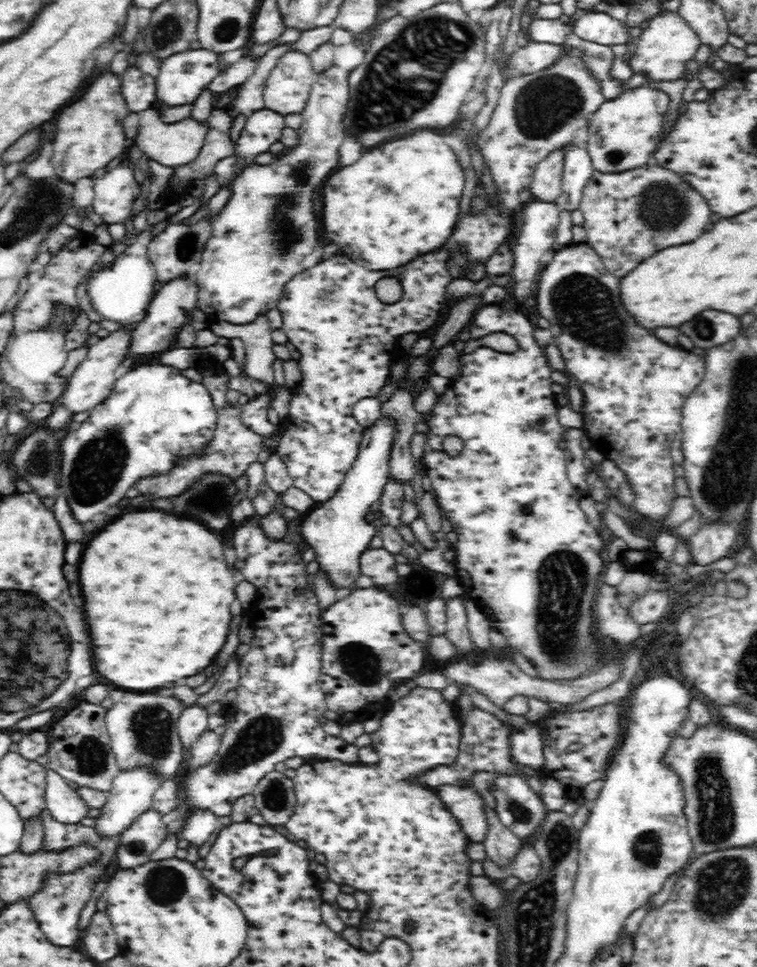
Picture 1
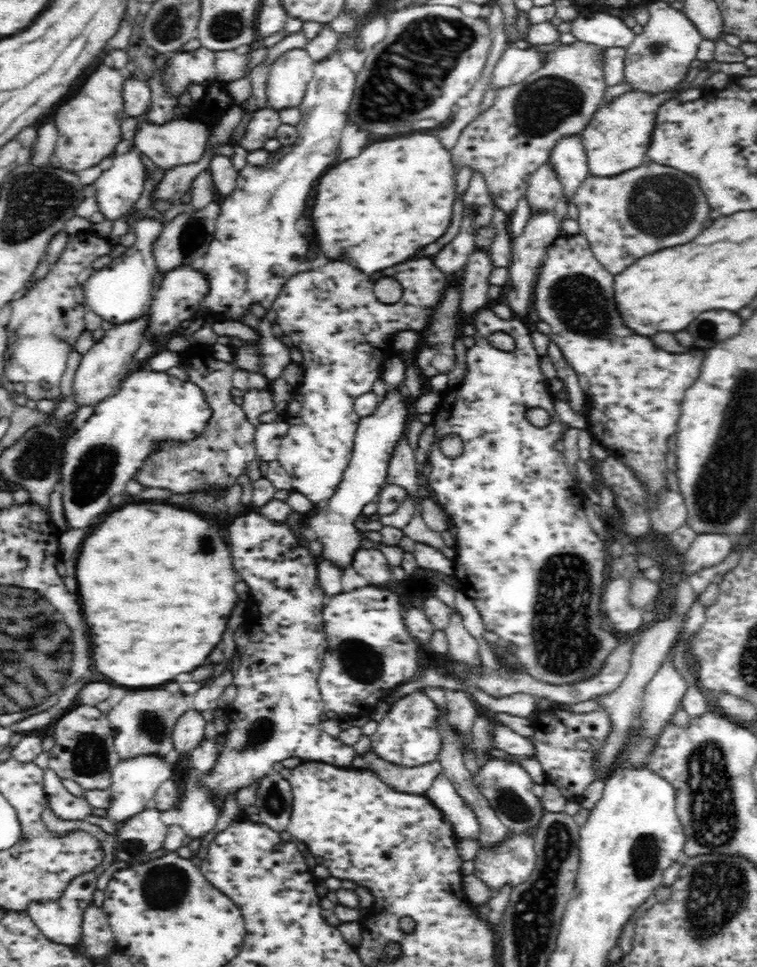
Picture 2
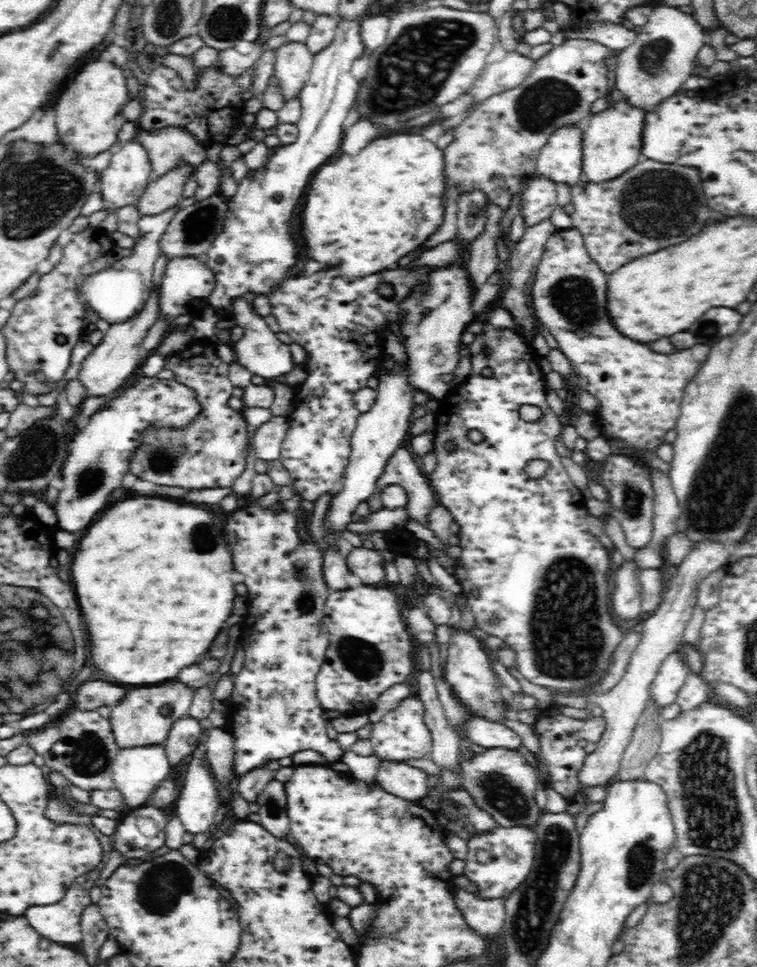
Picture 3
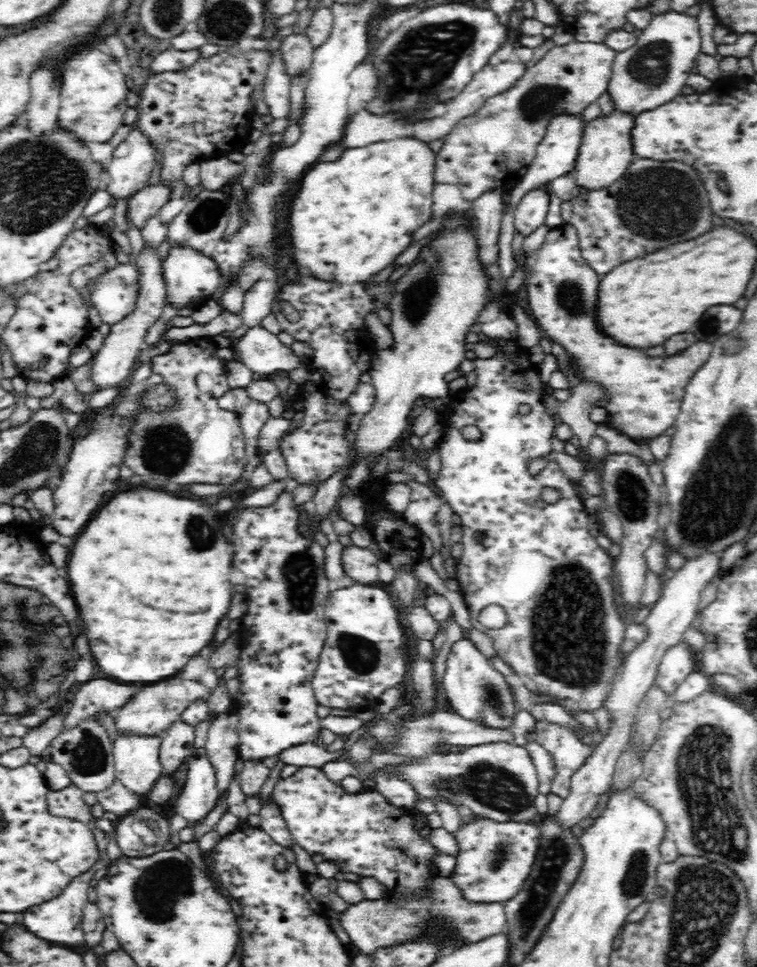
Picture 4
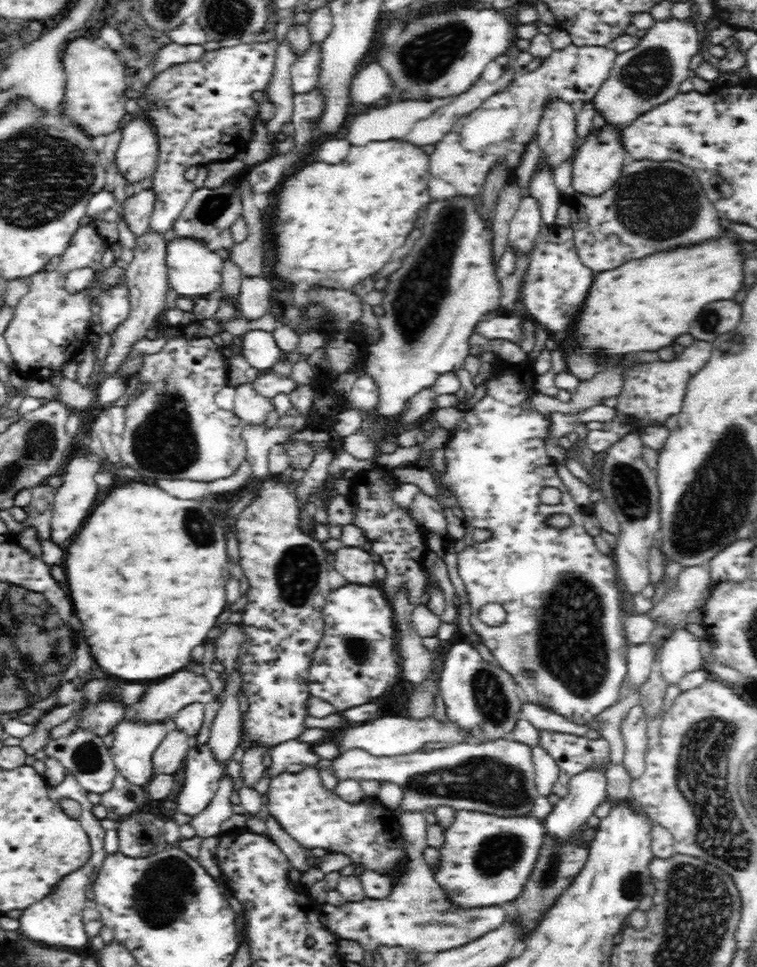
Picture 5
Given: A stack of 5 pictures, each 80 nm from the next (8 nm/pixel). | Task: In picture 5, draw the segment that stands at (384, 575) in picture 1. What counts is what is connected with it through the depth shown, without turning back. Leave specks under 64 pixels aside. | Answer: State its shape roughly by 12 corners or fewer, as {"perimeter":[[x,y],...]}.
{"perimeter":[[346,546],[334,569],[348,583],[372,585],[376,564],[370,552]]}

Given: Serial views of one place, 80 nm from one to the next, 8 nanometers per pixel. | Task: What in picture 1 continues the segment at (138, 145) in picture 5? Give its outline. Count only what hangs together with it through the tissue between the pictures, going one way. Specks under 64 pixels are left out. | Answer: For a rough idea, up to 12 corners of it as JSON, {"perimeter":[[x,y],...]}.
{"perimeter":[[128,159],[94,181],[105,224],[131,216],[141,187]]}

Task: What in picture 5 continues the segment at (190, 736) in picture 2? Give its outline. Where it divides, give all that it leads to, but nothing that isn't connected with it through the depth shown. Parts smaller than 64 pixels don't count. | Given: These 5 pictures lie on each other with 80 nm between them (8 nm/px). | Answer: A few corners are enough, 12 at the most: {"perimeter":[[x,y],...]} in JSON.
{"perimeter":[[170,729],[152,756],[155,775],[176,773],[190,734]]}

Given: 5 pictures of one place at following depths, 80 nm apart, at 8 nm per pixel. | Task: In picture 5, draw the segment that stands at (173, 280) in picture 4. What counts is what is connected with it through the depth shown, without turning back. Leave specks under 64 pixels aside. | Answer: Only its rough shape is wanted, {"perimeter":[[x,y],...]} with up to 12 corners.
{"perimeter":[[191,238],[167,242],[169,287],[196,301],[221,288],[222,261]]}

